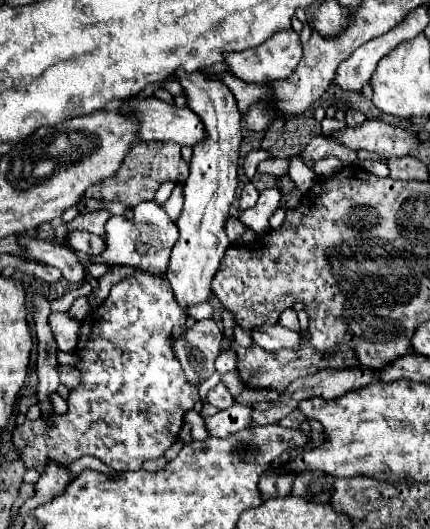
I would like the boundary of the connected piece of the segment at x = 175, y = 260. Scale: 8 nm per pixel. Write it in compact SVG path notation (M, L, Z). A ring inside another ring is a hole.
M177 70L175 74L177 74L181 86L185 88L185 96L189 100L189 108L201 118L201 122L205 124L205 132L207 132L207 138L193 146L193 158L191 158L191 164L189 164L189 176L185 180L185 204L183 204L183 212L181 212L181 216L177 220L179 242L173 246L171 260L169 260L169 266L167 266L167 280L173 286L177 304L187 314L187 308L191 308L193 304L201 304L201 302L209 300L209 296L211 296L211 282L213 282L215 274L221 268L221 260L223 260L223 254L225 254L227 246L231 244L227 234L223 232L223 226L225 226L225 220L229 216L229 208L231 208L231 202L233 202L235 190L237 190L239 144L241 144L241 112L237 108L237 102L233 98L233 94L229 92L229 88L223 82L207 80L201 72L187 74L185 70Z

